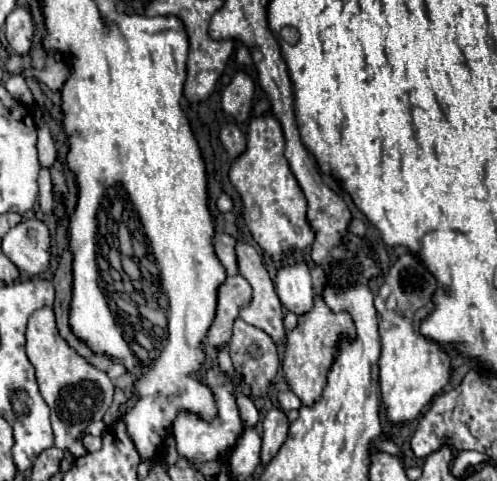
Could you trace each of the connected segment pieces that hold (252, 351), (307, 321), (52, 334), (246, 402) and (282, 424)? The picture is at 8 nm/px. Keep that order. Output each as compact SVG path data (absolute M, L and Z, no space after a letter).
M235 320L233 338L229 342L229 354L231 354L231 360L233 360L233 366L235 366L237 374L241 376L241 380L251 390L251 398L259 398L259 396L267 394L267 390L269 390L269 386L271 386L279 366L281 366L279 348L275 346L275 342L263 330L255 328L255 326L249 326L243 320Z
M315 294L313 308L299 316L297 326L287 332L283 372L291 386L291 390L301 398L303 404L313 404L321 398L325 388L325 376L333 366L333 356L337 356L337 340L341 336L353 336L353 320L349 320L349 312L333 312L321 294Z
M49 306L35 310L31 314L31 318L29 318L29 326L27 326L27 356L29 356L29 362L35 366L39 392L41 392L43 400L47 402L47 406L51 408L51 424L53 424L53 434L55 434L55 446L61 448L61 450L69 450L75 458L87 454L87 450L85 450L85 446L81 442L83 430L91 422L101 420L103 414L107 412L107 408L111 406L111 402L113 402L113 382L109 380L109 376L105 372L101 372L95 366L91 366L83 356L79 356L73 348L67 346L67 342L57 332L53 308L49 308Z
M237 378L237 406L239 406L239 416L243 422L243 428L253 428L259 422L259 410L255 408L253 400L243 394L239 378Z
M271 408L263 420L263 450L261 450L261 462L267 464L285 442L285 436L289 434L289 420L281 408Z

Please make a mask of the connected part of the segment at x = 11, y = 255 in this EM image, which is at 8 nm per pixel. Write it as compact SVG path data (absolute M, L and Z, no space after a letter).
M27 218L19 222L3 238L3 254L27 276L37 276L45 272L51 260L49 248L49 230L37 218Z

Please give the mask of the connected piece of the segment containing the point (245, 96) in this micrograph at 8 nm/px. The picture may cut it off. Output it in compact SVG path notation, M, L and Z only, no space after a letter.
M239 70L231 84L223 90L221 96L221 106L227 114L231 114L239 124L243 124L249 116L251 116L251 102L253 102L253 94L255 94L255 84L249 78L249 74L245 74L243 70Z

